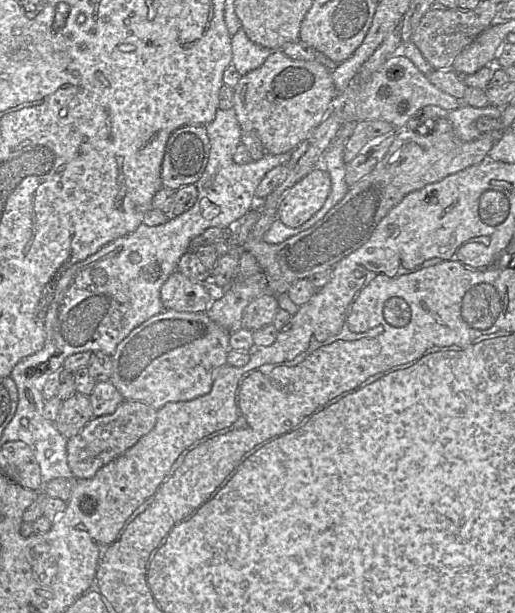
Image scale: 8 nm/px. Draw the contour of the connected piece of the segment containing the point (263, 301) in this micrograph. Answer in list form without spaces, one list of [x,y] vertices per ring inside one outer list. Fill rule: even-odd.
[[[264,293],[252,300],[243,310],[241,327],[256,331],[272,323],[279,309],[277,297],[271,293]]]

